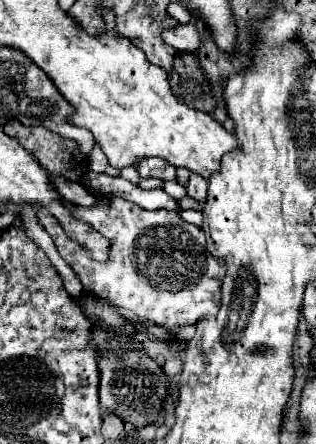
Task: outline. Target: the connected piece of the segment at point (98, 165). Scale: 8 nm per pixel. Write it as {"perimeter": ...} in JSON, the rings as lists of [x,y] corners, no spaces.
{"perimeter":[[[94,145],[94,149],[92,149],[92,153],[90,153],[90,167],[94,169],[94,171],[104,171],[106,169],[106,155],[102,153],[102,149],[98,147],[98,145]]]}

